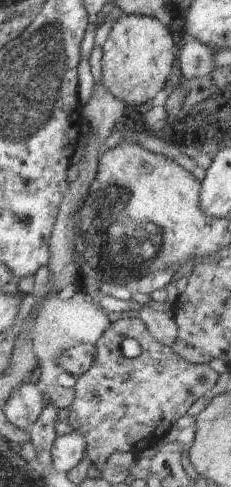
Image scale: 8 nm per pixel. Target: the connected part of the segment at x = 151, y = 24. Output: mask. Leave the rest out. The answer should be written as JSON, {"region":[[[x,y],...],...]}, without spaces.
{"region":[[[122,16],[101,46],[103,85],[112,96],[124,101],[127,108],[149,105],[172,73],[179,49],[172,41],[172,31],[164,25],[154,17]]]}

